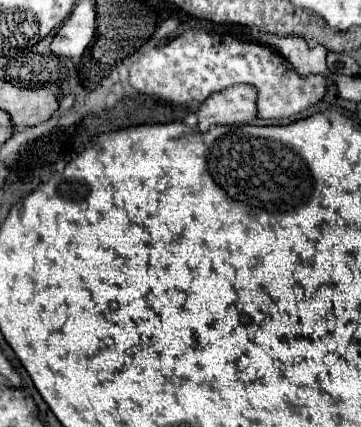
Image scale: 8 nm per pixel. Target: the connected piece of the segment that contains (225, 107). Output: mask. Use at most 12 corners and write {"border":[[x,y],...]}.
{"border":[[233,85],[207,97],[199,131],[255,121],[257,91]]}

